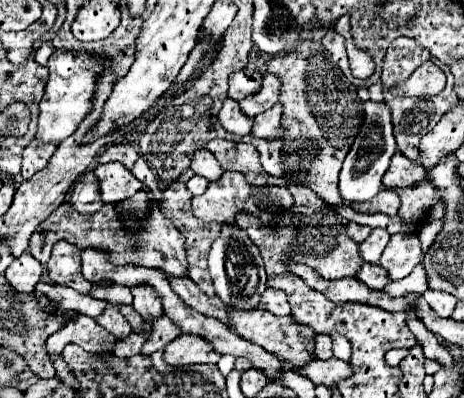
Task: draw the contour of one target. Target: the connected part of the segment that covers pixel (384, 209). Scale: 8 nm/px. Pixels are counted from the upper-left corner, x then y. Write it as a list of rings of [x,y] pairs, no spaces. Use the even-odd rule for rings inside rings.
[[[384,187],[378,197],[372,197],[370,201],[366,203],[358,203],[356,207],[352,207],[354,211],[362,211],[362,213],[386,213],[386,215],[394,215],[400,207],[400,201],[398,201],[398,195],[394,189],[388,189]]]

